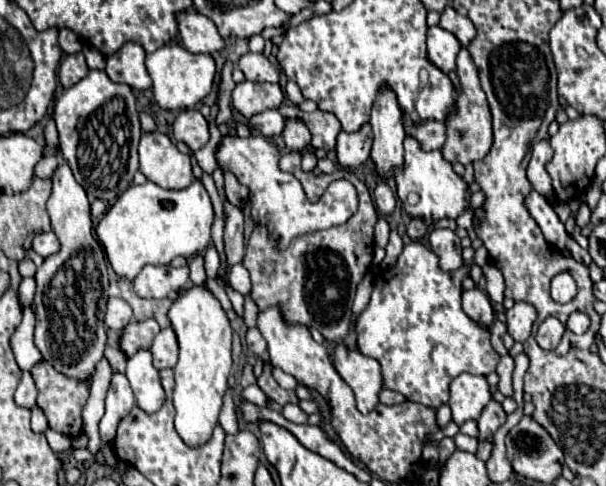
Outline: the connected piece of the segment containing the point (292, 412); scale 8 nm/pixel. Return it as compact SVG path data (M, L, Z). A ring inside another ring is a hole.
M292 403L284 405L282 415L284 415L288 421L292 421L292 423L306 423L306 421L308 421L308 415L306 415L298 405L292 405Z

